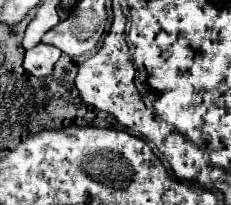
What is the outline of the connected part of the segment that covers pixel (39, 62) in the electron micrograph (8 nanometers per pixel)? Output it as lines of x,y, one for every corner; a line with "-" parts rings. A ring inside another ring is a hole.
37,44
35,48
25,52
25,70
35,76
49,76
53,72
53,64
59,60
61,50
51,44

